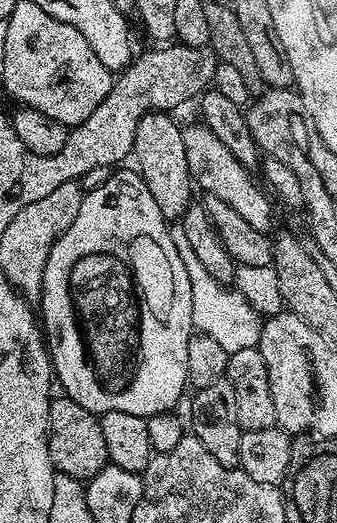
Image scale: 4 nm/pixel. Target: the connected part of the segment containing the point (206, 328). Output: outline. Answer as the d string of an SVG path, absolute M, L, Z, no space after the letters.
M172 224L170 231L173 247L177 247L177 255L181 255L181 263L185 263L185 271L189 271L189 283L193 291L192 326L209 339L221 343L221 347L225 347L229 355L242 349L256 348L259 344L261 328L261 316L258 311L236 288L220 285L217 279L213 279L213 275L209 275L209 271L205 271L205 266L197 260L197 254L191 250L182 224Z

